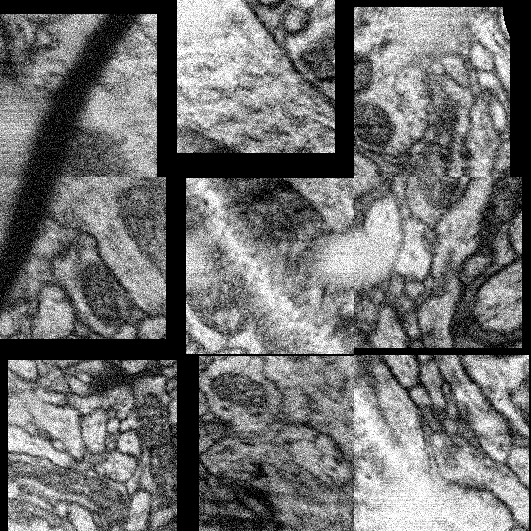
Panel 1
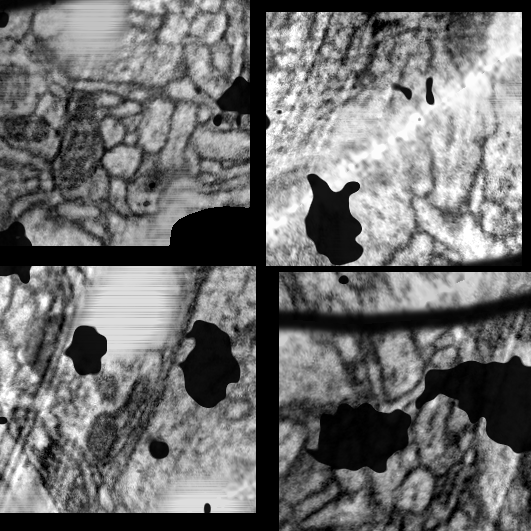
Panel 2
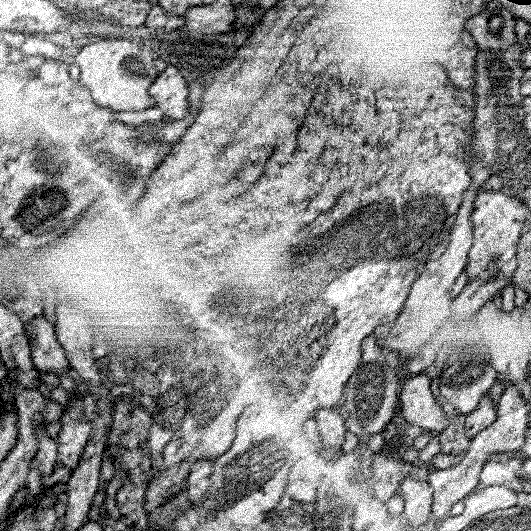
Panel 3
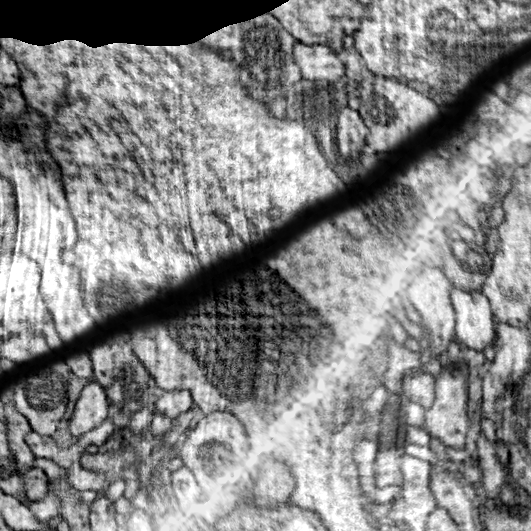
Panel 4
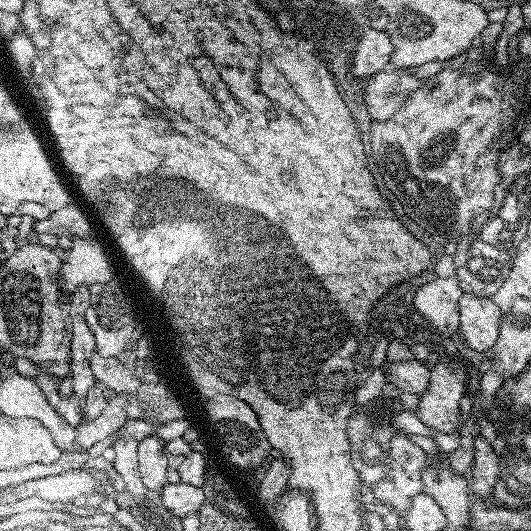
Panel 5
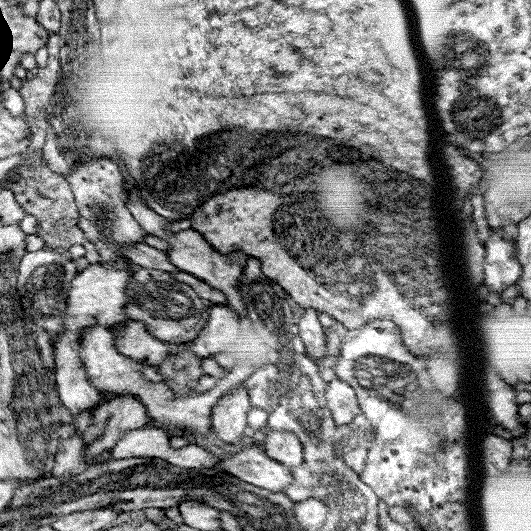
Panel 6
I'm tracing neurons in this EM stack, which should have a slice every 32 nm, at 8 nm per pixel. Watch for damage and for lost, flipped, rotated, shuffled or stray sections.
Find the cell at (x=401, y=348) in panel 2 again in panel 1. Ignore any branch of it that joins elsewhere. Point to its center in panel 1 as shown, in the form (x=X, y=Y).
(x=390, y=341)

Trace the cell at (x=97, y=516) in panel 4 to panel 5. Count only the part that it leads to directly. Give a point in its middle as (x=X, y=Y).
(x=153, y=464)

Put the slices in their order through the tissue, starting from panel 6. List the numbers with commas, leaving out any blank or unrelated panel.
6, 3, 1, 4, 5, 2

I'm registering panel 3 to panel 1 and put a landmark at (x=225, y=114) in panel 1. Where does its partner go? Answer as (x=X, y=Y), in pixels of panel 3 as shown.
(x=232, y=245)

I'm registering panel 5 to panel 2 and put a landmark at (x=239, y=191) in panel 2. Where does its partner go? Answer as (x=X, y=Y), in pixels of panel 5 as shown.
(x=65, y=526)

